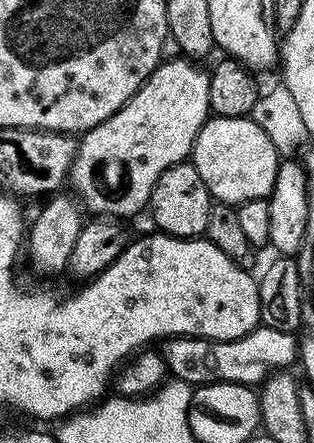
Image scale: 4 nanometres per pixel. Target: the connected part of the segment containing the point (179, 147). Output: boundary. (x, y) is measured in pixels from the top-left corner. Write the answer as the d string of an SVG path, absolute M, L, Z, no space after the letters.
M179 57L161 62L156 68L156 72L151 75L138 89L138 93L134 93L134 97L130 97L130 101L126 101L126 105L122 105L122 109L118 109L118 113L114 113L106 121L102 121L96 127L92 127L89 131L83 132L82 138L79 140L76 149L76 159L72 163L72 173L70 176L70 187L74 192L75 198L91 214L96 217L125 217L124 215L136 215L140 210L149 206L152 198L152 191L156 188L158 177L162 173L166 173L166 169L173 167L175 163L185 162L192 154L192 146L198 137L198 133L202 129L202 125L207 123L210 118L210 110L208 105L208 81L209 72L203 71L203 66L194 65L193 60L187 57Z

